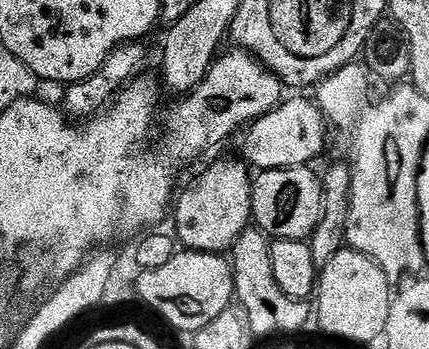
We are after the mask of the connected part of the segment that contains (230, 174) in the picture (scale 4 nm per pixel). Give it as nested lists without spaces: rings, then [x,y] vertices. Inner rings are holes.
[[[243,159],[216,160],[196,180],[193,188],[181,191],[174,200],[174,235],[189,252],[231,253],[234,242],[253,223],[252,182],[254,176]]]

